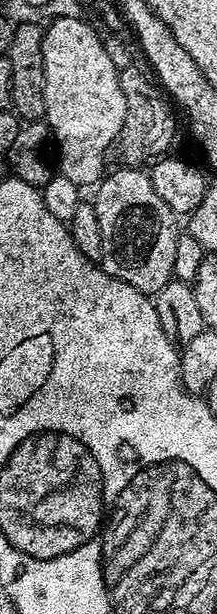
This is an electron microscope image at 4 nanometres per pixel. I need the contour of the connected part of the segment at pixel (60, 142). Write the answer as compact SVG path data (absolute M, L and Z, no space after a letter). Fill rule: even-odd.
M82 16L57 18L43 31L43 62L45 63L45 107L46 123L53 138L53 145L59 148L57 169L65 179L73 179L81 187L94 186L104 176L103 160L109 157L109 150L119 137L125 123L125 95L121 95L120 70L115 69L104 39L95 34L91 25L86 25Z

